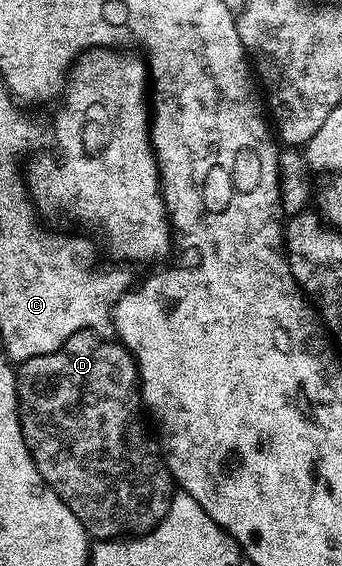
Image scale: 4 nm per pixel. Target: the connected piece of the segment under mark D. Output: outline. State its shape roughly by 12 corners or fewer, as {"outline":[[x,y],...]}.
{"outline":[[75,333],[19,362],[26,447],[92,539],[166,512],[136,360]]}

